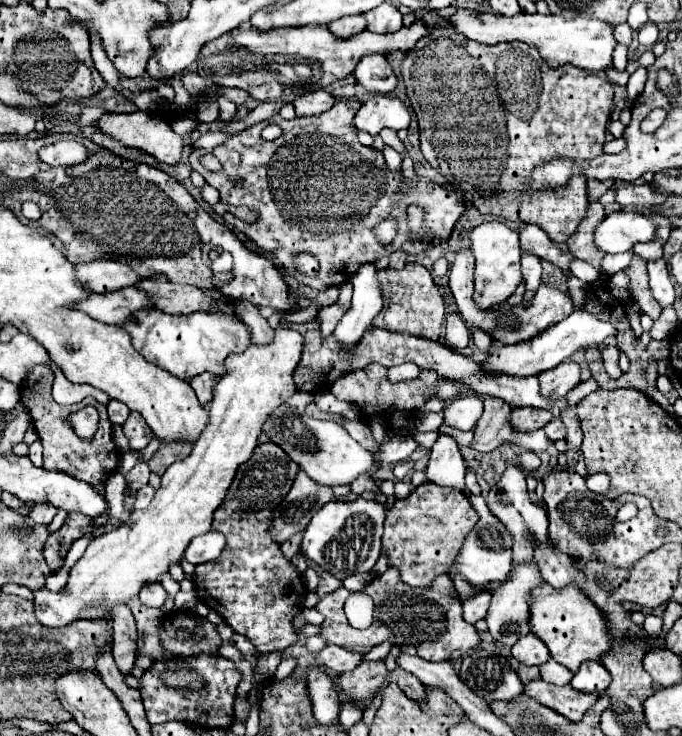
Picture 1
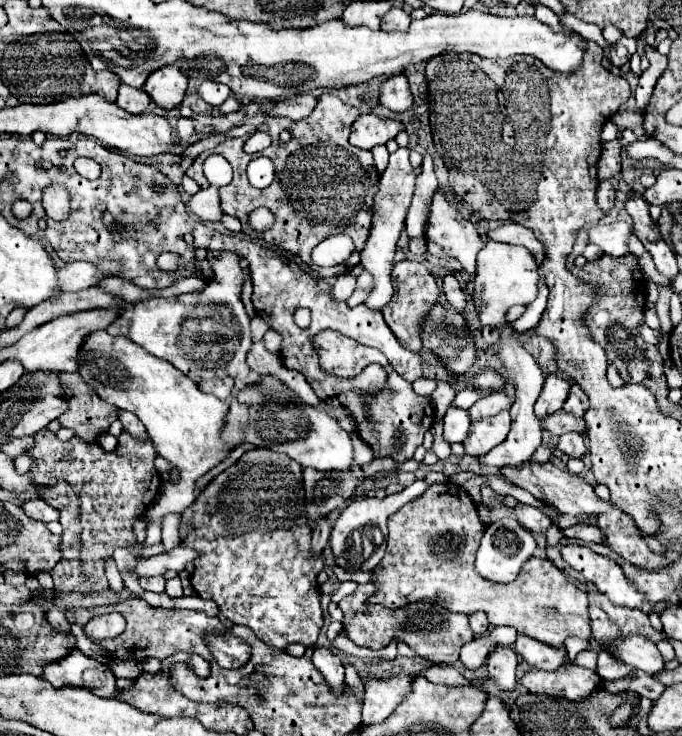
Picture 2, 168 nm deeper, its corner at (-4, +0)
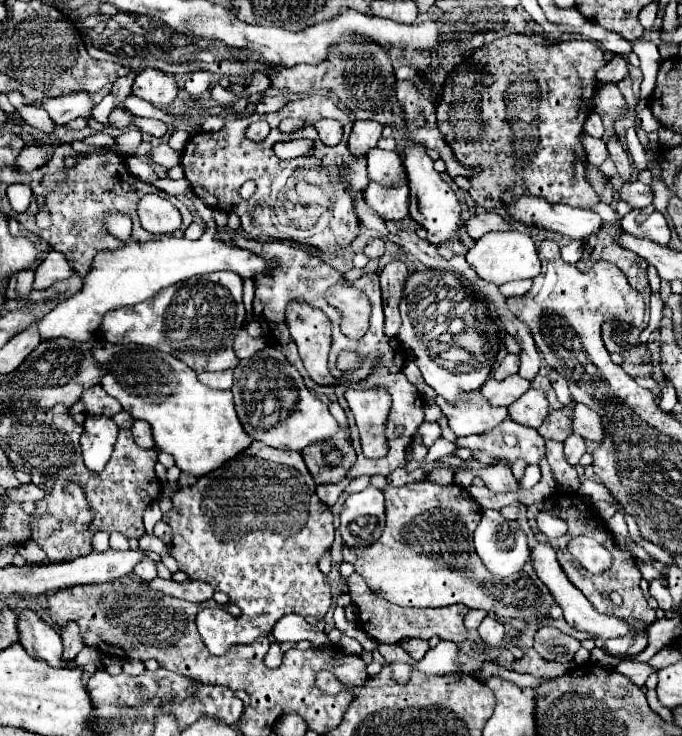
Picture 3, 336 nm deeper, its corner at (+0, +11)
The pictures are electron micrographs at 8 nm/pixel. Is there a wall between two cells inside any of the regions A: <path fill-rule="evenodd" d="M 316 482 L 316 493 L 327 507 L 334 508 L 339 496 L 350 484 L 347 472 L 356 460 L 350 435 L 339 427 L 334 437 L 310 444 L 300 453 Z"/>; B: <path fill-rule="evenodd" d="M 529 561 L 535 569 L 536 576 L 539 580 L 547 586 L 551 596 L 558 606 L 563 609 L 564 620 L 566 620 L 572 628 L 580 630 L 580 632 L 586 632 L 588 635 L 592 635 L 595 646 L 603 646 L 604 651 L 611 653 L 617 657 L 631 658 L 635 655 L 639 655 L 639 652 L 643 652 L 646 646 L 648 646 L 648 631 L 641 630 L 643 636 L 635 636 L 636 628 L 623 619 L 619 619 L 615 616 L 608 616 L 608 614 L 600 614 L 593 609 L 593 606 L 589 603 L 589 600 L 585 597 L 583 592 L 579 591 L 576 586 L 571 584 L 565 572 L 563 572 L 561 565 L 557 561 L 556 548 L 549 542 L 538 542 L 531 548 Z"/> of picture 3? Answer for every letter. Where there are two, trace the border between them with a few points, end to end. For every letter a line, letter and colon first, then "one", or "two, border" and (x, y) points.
A: two, border (345, 477), (338, 482), (316, 485)
B: two, border (633, 633), (618, 635), (605, 642)

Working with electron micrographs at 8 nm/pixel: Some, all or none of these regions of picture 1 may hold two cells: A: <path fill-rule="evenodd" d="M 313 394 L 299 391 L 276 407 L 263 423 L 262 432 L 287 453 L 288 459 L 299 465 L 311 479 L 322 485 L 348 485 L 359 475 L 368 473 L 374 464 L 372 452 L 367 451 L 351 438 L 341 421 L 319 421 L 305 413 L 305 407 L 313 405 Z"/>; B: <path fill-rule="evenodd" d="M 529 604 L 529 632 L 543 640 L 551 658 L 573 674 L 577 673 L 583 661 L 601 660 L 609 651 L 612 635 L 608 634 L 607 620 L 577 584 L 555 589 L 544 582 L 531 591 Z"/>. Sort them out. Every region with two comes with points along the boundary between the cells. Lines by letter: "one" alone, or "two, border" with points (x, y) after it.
A: one
B: one

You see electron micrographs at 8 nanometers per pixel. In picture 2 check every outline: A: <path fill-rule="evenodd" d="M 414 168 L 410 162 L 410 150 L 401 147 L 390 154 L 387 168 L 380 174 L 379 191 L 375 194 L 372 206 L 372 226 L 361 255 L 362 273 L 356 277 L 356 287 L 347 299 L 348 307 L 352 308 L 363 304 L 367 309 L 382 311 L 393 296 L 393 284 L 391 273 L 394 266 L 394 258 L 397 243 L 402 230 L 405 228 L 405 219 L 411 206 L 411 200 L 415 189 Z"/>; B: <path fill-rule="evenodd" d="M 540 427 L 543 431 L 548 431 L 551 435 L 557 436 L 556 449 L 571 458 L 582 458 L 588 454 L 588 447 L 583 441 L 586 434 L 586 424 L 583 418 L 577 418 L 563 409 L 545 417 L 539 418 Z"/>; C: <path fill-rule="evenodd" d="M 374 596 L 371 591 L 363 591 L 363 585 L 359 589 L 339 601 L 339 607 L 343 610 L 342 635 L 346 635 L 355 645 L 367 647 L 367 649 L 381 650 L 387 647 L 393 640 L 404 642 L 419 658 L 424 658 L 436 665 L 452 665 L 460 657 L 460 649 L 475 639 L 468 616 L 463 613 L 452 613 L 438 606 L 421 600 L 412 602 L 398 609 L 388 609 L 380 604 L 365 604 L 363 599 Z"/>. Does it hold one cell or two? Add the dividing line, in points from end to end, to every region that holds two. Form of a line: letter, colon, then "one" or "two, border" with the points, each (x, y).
A: two, border (363, 270), (372, 277), (372, 286), (363, 303)
B: two, border (584, 434), (575, 430), (569, 430), (557, 436)
C: one

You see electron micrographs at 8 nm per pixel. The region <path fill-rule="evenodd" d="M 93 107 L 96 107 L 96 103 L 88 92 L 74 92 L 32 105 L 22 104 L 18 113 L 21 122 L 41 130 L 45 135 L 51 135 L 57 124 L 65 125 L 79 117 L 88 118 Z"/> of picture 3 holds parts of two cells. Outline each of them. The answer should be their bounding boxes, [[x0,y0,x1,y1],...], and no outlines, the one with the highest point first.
[[33,92,96,125],[18,104,56,135]]

